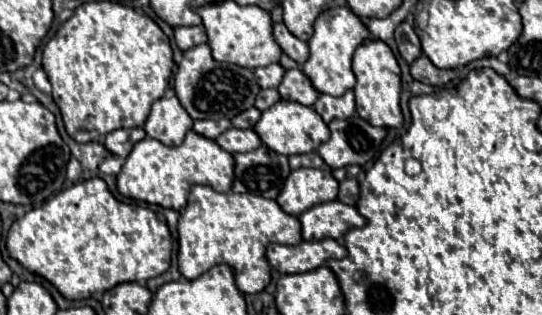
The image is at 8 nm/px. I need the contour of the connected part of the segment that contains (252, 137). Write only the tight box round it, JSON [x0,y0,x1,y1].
[217,128,263,154]

